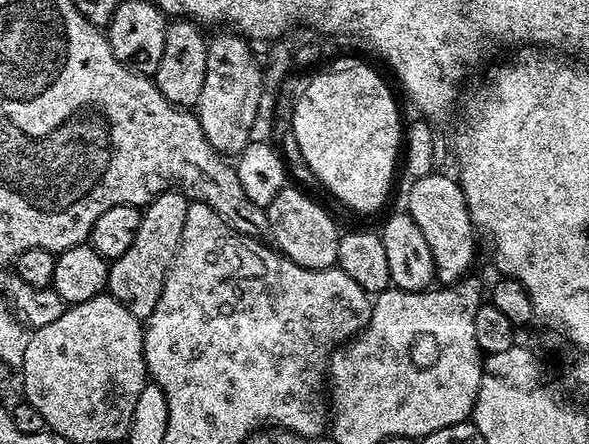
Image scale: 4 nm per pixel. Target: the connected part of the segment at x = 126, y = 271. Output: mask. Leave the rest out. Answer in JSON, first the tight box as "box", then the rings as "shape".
{"box":[108,189,190,321],"shape":[[[176,189],[165,191],[146,203],[141,213],[139,233],[135,233],[131,249],[127,249],[123,257],[109,263],[108,294],[127,305],[127,309],[131,309],[137,319],[148,321],[151,313],[155,313],[155,305],[159,305],[159,293],[163,293],[165,278],[181,244],[189,204],[190,200]]]}

